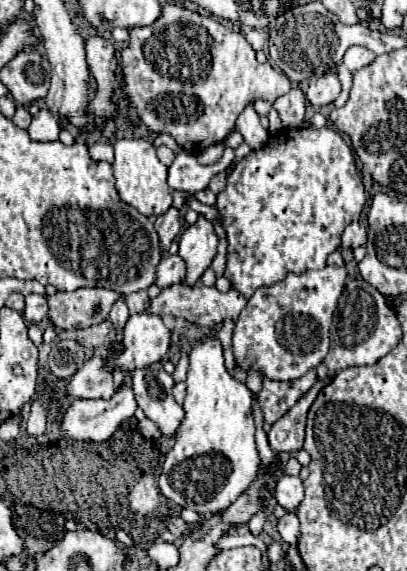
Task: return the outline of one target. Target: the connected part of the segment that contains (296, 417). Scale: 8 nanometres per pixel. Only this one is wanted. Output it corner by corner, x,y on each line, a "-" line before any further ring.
331,377
319,379
279,421
273,423
269,431
269,445
273,451
299,451
303,447
303,433
305,433
305,419
309,413
309,407
317,399
319,391
331,383

